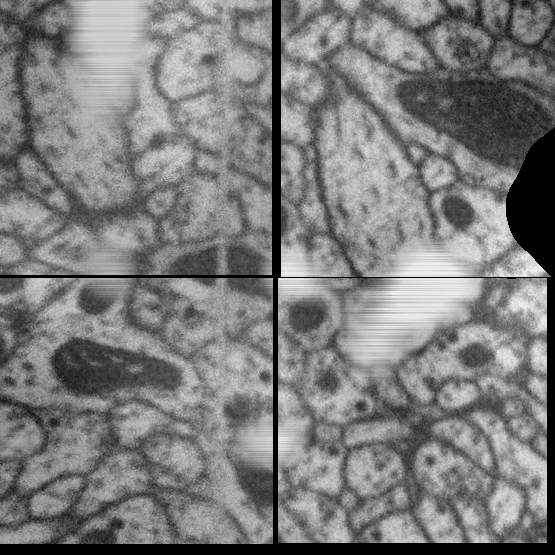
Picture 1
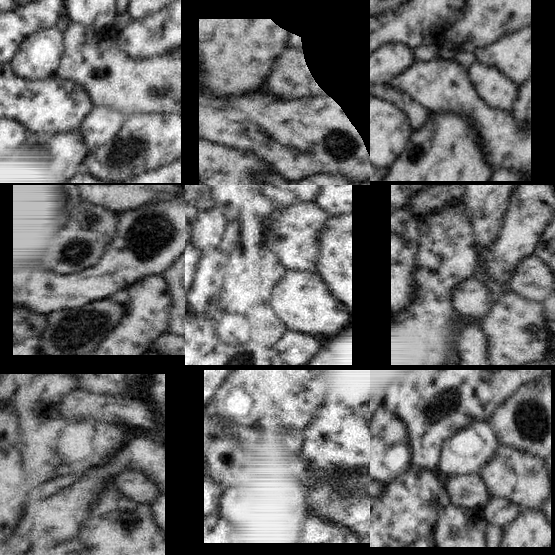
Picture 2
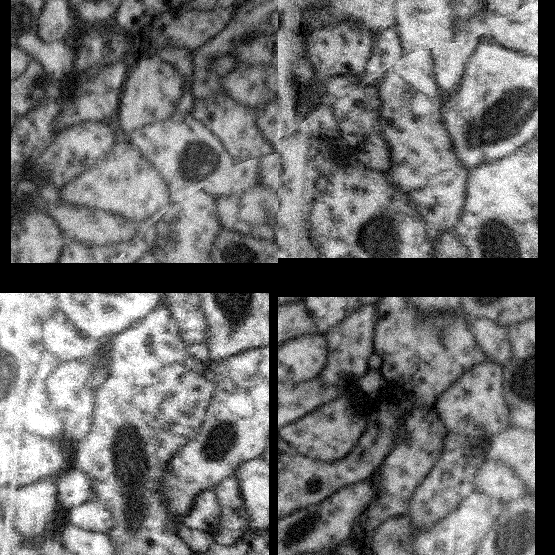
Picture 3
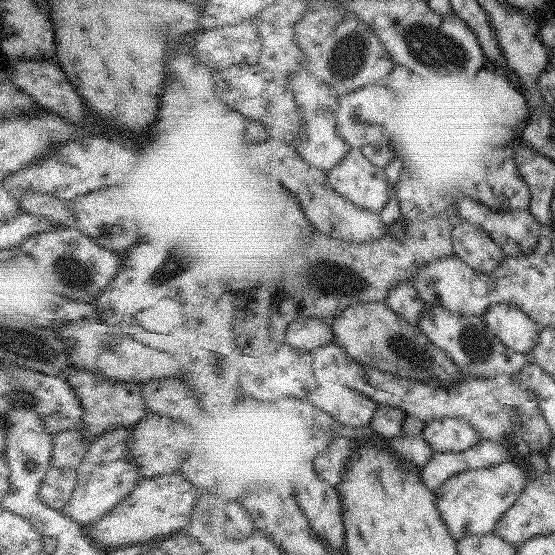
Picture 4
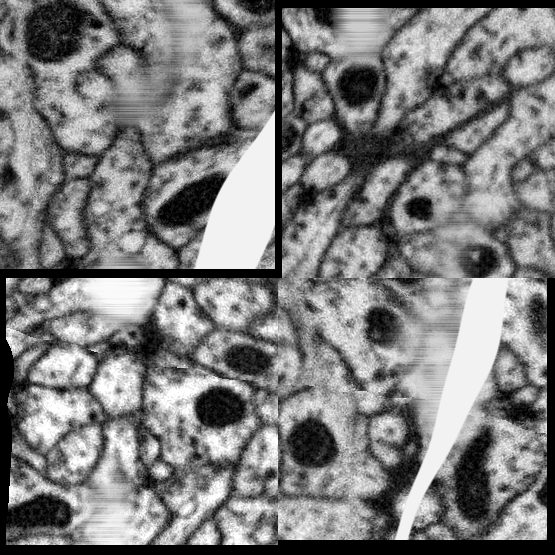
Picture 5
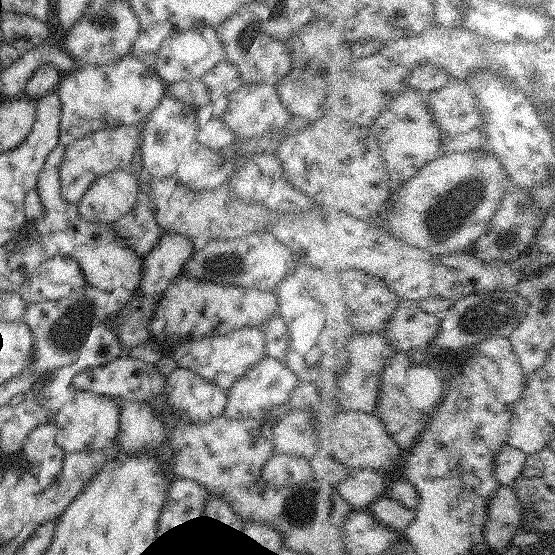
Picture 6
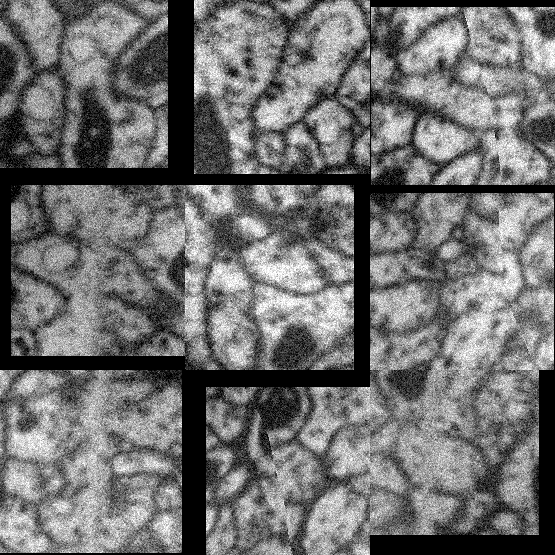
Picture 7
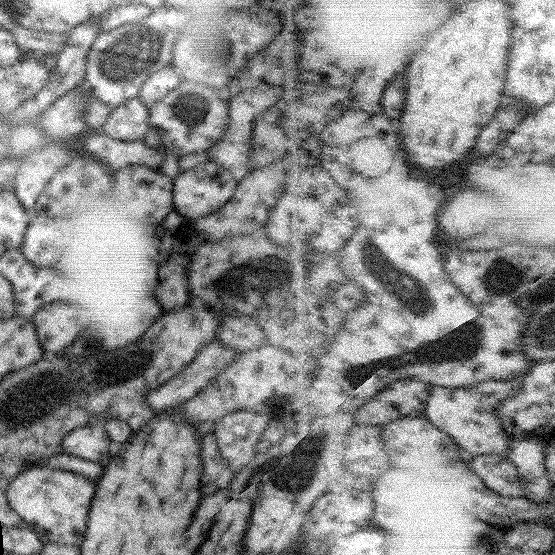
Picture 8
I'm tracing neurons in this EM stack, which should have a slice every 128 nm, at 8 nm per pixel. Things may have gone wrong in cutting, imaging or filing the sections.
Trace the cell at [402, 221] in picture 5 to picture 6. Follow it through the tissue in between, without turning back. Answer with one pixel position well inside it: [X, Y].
[167, 139]

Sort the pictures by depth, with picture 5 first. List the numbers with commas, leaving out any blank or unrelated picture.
5, 3, 7, 6, 2, 4, 8, 1

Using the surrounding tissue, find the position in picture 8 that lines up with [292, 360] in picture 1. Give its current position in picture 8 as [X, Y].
[220, 89]

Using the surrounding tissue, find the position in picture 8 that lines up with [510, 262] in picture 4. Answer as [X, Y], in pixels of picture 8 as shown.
[54, 263]

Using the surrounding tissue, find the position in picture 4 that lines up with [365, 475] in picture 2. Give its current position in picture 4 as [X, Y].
[173, 313]

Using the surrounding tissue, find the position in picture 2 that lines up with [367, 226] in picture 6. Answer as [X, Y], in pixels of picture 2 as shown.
[308, 449]

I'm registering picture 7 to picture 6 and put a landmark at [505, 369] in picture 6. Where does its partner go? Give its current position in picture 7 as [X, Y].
[264, 44]

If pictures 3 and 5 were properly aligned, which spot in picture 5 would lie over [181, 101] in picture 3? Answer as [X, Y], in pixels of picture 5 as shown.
[460, 210]

